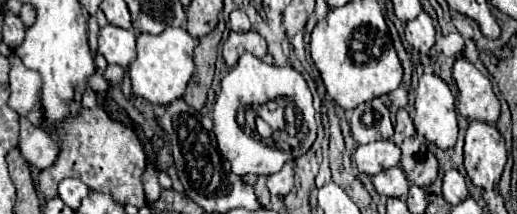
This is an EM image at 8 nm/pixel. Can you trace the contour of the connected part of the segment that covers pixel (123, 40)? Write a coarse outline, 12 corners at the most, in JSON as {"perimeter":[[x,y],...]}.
{"perimeter":[[108,24],[98,50],[108,64],[128,68],[136,56],[136,34]]}

